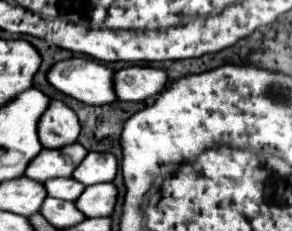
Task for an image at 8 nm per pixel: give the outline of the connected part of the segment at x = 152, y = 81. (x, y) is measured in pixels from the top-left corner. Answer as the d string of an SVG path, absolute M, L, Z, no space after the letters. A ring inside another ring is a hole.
M129 66L115 74L115 94L119 100L141 102L165 88L167 72L149 66Z

